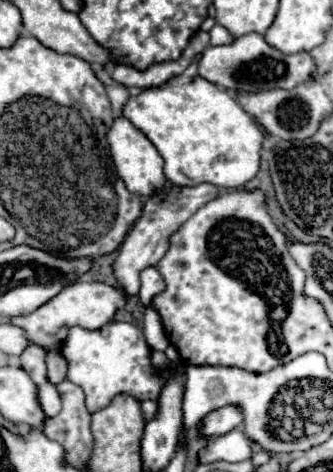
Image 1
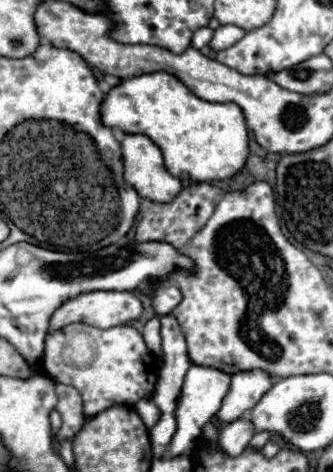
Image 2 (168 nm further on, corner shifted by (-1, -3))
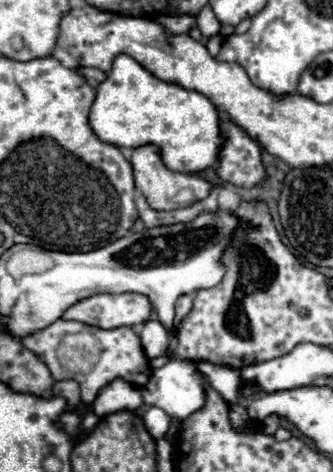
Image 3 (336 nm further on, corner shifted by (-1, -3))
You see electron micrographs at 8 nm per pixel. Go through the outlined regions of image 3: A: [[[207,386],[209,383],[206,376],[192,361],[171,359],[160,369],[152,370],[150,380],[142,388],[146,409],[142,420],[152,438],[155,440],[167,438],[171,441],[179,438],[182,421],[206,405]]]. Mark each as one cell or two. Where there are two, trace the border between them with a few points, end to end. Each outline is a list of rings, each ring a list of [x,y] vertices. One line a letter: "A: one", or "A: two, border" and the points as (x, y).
A: two, border (145, 406), (158, 406), (167, 414), (169, 419), (167, 437)

